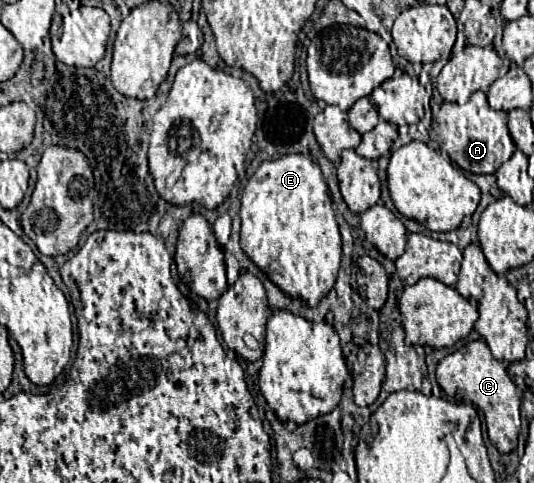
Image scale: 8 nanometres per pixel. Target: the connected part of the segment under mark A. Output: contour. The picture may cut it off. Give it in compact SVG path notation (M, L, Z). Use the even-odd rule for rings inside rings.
M475 91L465 105L443 103L432 129L433 138L441 143L441 149L451 161L471 173L495 173L517 149L508 130L507 113L493 111L483 91Z

